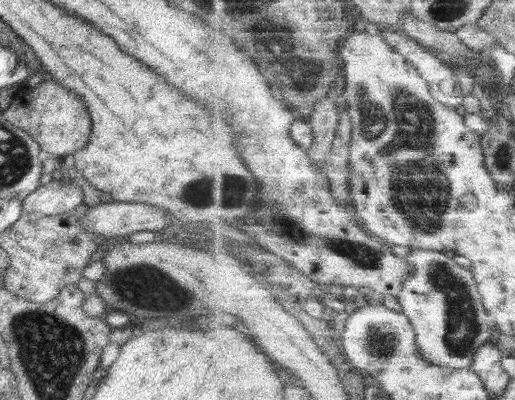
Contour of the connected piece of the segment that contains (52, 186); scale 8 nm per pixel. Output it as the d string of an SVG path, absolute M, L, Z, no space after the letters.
M51 180L24 197L20 213L36 213L41 217L61 214L83 203L82 197L81 190L75 184L61 186L59 181Z

